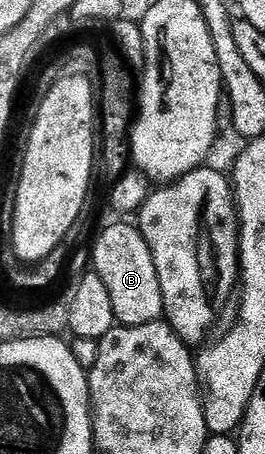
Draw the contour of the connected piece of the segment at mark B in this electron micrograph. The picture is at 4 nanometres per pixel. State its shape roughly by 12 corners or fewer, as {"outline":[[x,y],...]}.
{"outline":[[134,224],[90,250],[119,325],[163,317],[161,279]]}

